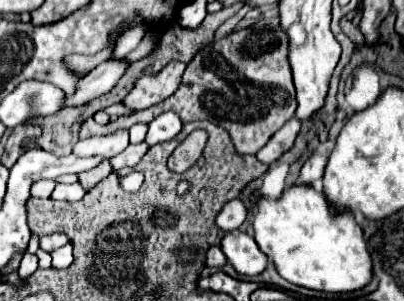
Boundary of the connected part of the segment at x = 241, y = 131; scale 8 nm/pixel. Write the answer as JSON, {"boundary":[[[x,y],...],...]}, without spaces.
{"boundary":[[[279,17],[261,21],[263,29],[261,23],[255,23],[201,49],[187,65],[179,89],[167,97],[167,101],[145,111],[129,113],[107,125],[97,125],[93,119],[87,119],[81,125],[79,137],[107,135],[117,129],[129,129],[133,123],[149,123],[165,111],[175,111],[185,123],[211,121],[223,127],[231,135],[237,153],[257,153],[273,137],[273,133],[295,115],[297,109],[291,67],[287,61],[287,33],[281,29]]]}

